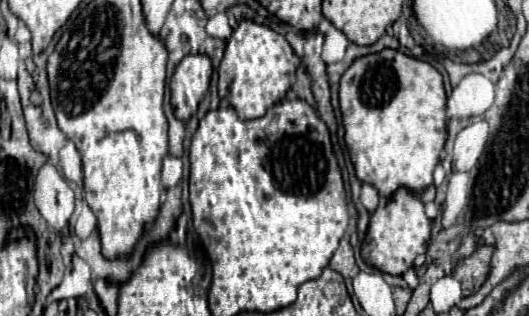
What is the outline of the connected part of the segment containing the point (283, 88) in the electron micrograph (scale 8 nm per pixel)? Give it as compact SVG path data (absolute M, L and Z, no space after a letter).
M241 21L227 41L225 57L219 65L219 97L229 101L239 119L263 117L269 107L277 105L287 95L295 82L299 63L300 59L283 35L265 25Z

